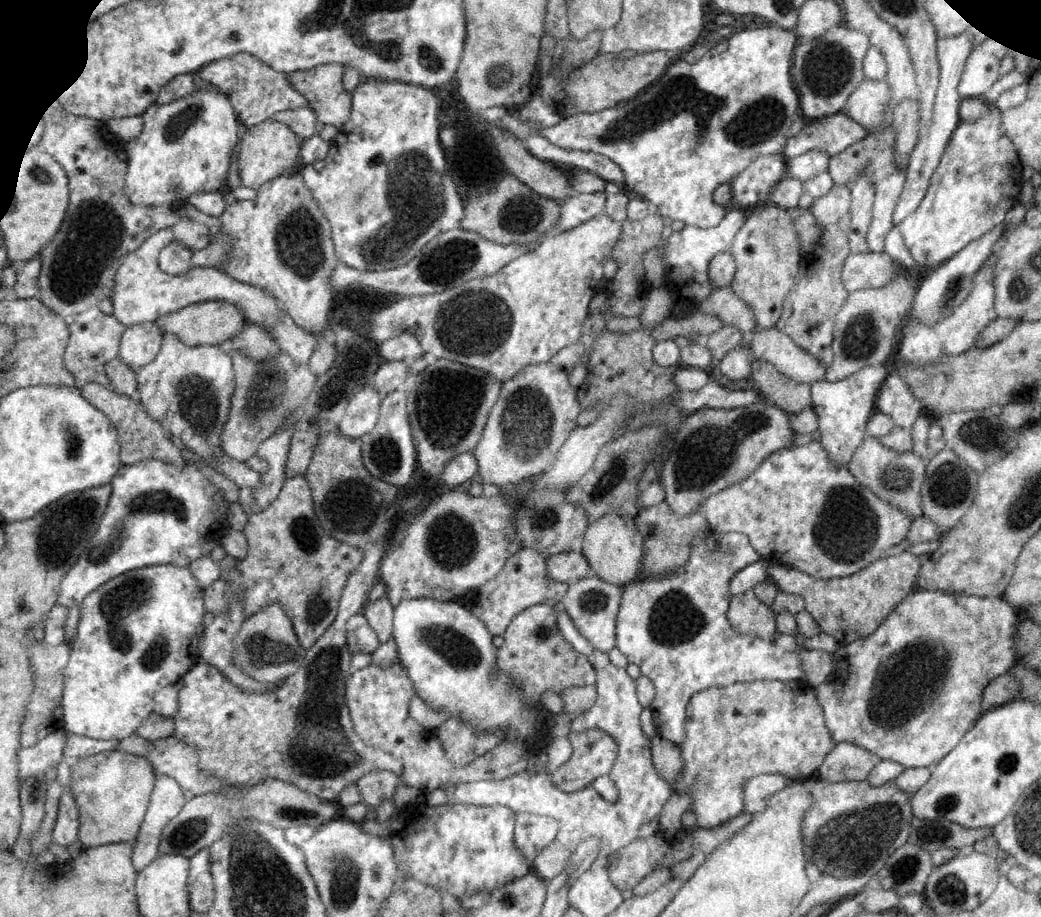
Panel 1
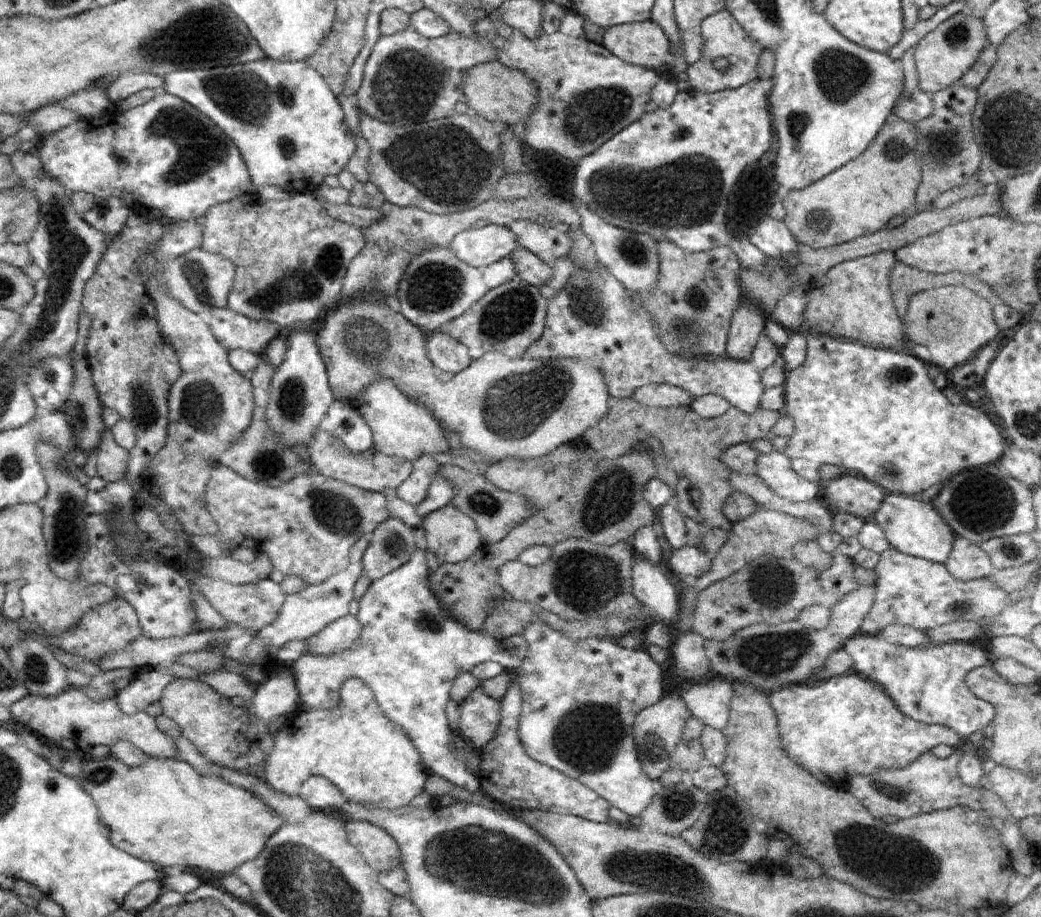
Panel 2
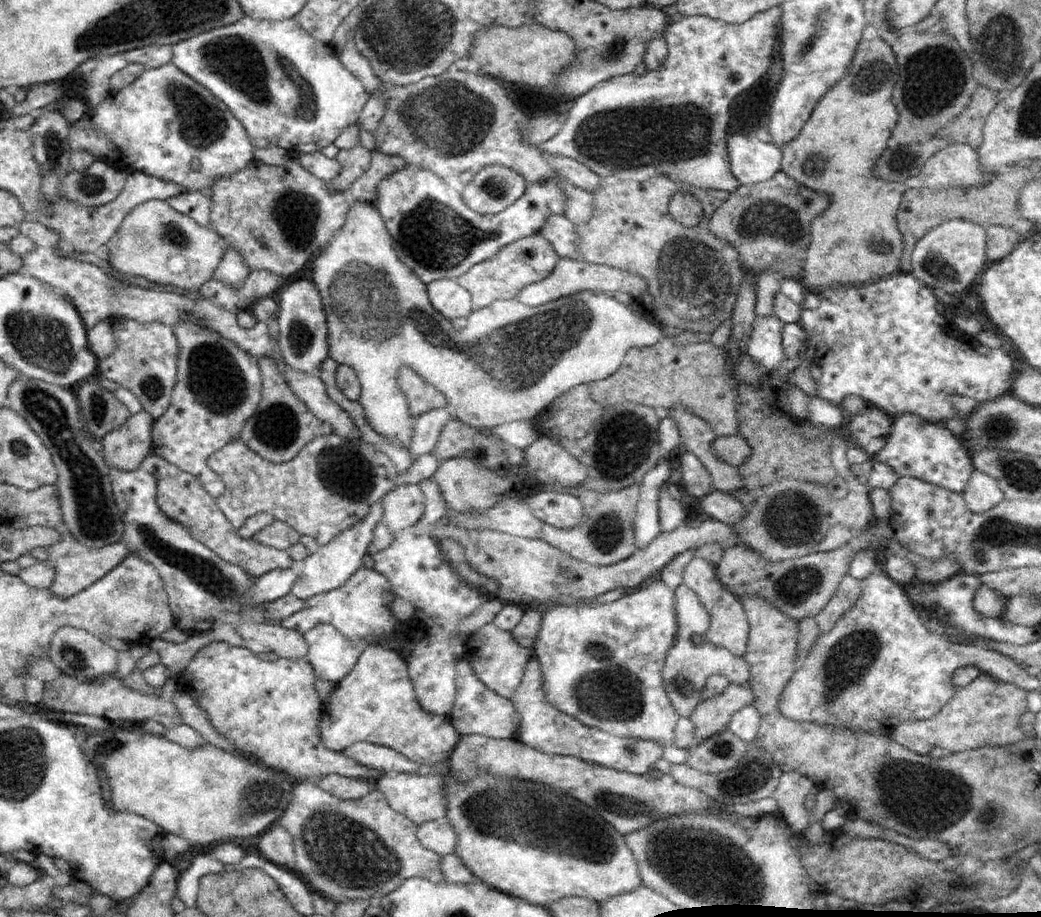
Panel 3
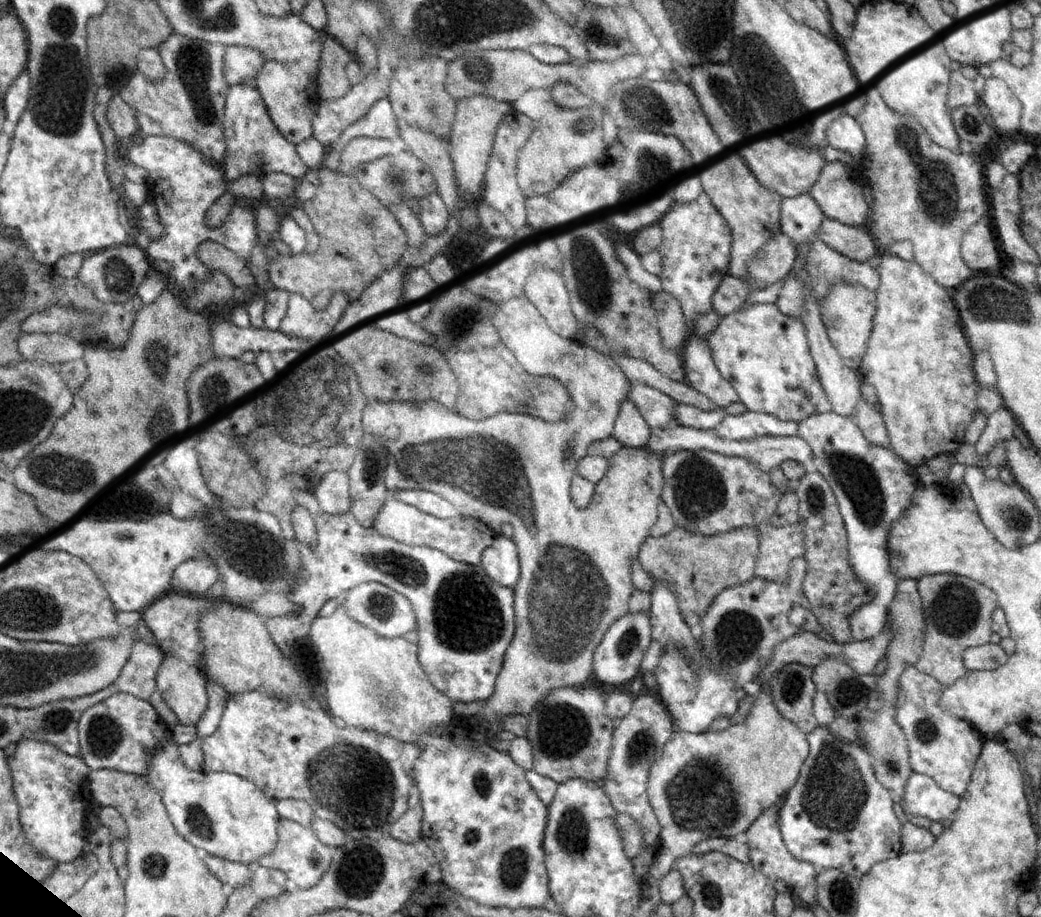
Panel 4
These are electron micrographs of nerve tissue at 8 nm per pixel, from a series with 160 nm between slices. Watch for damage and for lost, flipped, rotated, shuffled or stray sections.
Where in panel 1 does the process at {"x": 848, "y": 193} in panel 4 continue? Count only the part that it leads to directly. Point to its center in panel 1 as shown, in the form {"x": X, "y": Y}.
{"x": 847, "y": 761}

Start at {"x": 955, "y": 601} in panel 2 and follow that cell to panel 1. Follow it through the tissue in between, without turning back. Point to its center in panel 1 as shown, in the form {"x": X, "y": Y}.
{"x": 873, "y": 157}

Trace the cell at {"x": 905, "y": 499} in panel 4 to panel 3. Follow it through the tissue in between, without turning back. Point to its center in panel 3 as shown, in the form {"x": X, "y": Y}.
{"x": 204, "y": 592}

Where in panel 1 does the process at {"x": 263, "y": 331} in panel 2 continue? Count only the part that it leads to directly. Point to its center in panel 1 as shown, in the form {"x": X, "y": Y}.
{"x": 362, "y": 637}

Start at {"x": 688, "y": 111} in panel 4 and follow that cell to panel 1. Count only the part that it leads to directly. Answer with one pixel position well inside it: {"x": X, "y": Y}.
{"x": 848, "y": 608}

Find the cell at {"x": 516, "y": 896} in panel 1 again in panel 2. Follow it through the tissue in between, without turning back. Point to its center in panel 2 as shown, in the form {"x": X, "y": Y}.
{"x": 13, "y": 539}

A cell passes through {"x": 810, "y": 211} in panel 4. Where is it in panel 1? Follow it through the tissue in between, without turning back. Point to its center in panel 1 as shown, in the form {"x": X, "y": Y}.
{"x": 735, "y": 732}

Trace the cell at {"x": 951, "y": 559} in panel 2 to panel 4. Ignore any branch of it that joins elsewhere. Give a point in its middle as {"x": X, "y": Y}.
{"x": 242, "y": 64}

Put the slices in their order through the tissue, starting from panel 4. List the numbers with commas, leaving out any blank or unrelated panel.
4, 3, 2, 1

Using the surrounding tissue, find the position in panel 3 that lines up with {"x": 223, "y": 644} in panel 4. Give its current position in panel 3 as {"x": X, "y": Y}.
{"x": 602, "y": 47}

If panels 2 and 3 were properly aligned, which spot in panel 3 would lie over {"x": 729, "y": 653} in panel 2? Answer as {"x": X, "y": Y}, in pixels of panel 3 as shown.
{"x": 745, "y": 592}

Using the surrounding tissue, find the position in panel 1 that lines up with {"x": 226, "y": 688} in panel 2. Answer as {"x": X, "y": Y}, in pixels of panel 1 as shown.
{"x": 642, "y": 817}

